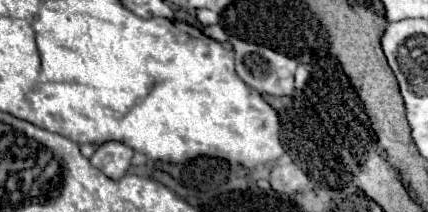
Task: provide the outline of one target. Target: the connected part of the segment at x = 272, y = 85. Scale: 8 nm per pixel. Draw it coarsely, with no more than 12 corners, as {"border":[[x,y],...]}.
{"border":[[221,36],[231,40],[235,70],[251,88],[271,96],[293,92],[297,62],[271,48]]}

